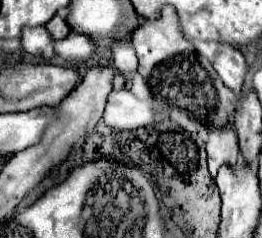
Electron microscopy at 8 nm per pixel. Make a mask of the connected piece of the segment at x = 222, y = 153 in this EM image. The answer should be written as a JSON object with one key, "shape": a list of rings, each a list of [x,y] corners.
{"shape":[[[230,123],[220,129],[208,127],[206,151],[208,151],[208,169],[210,169],[212,177],[216,175],[220,165],[224,165],[224,163],[234,165],[240,149],[238,149],[238,137],[236,137],[234,129],[230,127]]]}

